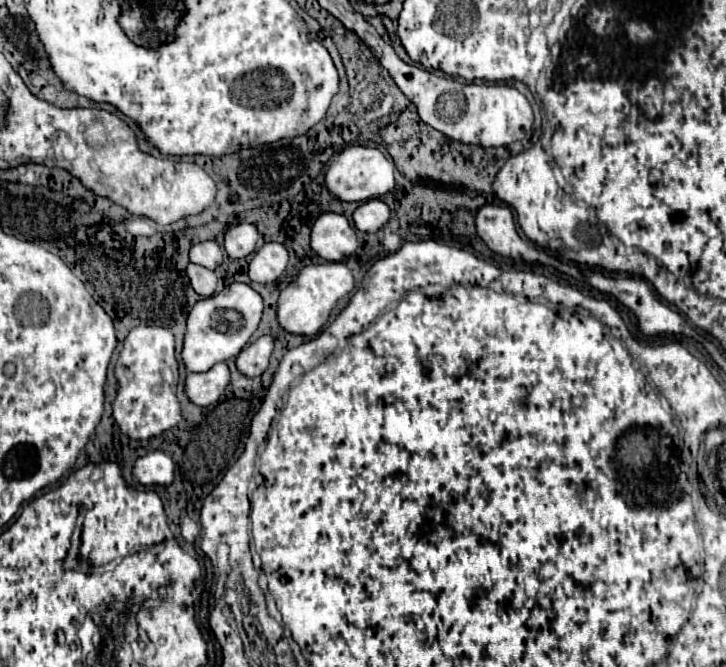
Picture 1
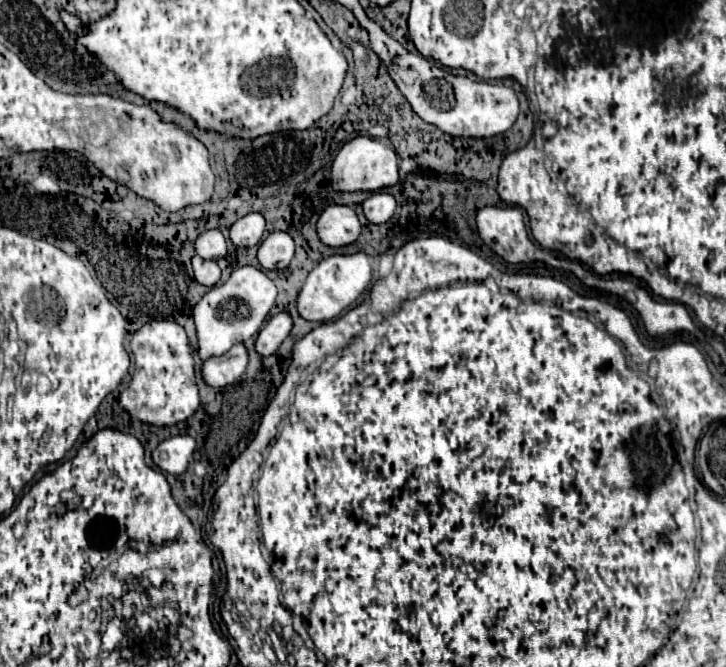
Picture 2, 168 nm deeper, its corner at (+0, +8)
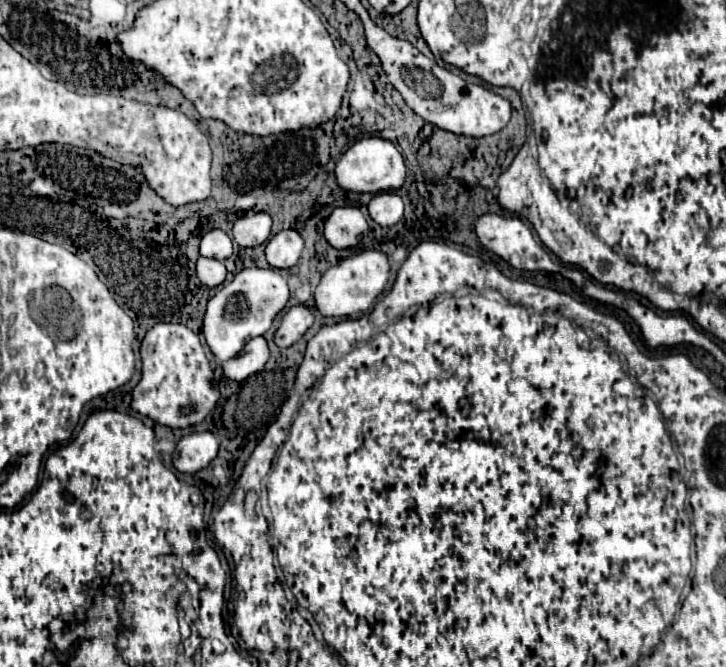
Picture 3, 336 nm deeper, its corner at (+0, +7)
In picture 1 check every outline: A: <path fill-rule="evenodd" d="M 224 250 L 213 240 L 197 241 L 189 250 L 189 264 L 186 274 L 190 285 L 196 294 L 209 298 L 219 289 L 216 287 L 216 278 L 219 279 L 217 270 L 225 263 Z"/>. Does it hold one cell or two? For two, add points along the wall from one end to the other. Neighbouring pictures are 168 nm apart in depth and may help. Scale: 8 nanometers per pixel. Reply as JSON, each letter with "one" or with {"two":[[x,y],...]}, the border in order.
{"A":{"two":[[189,263],[197,263],[214,271]]}}

